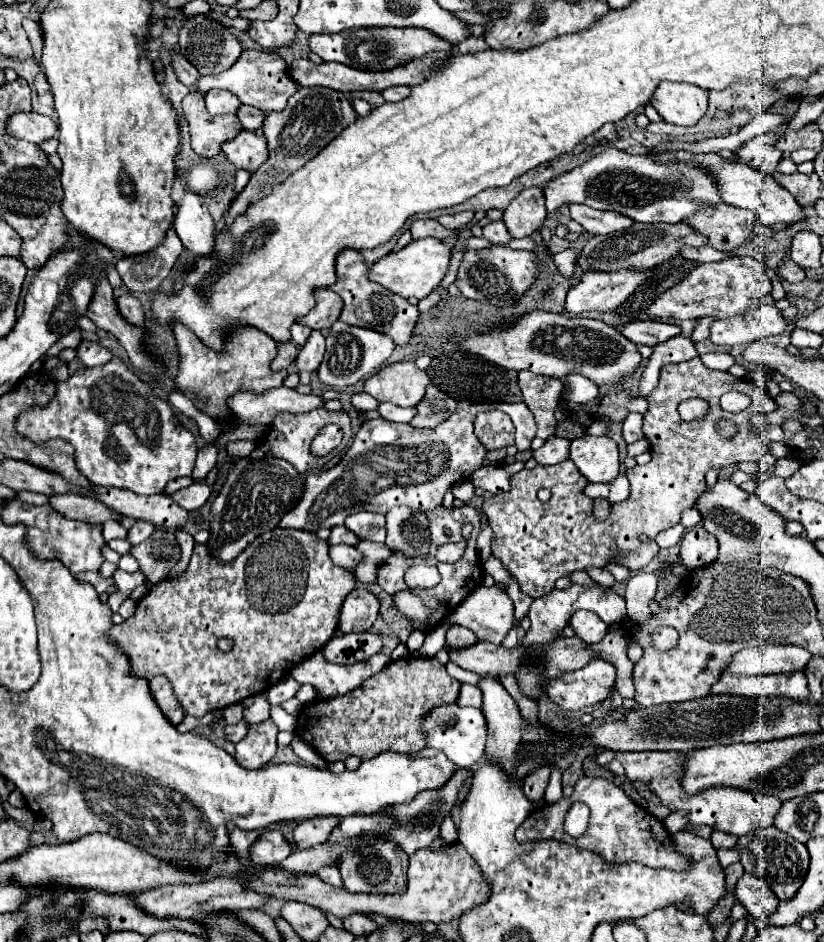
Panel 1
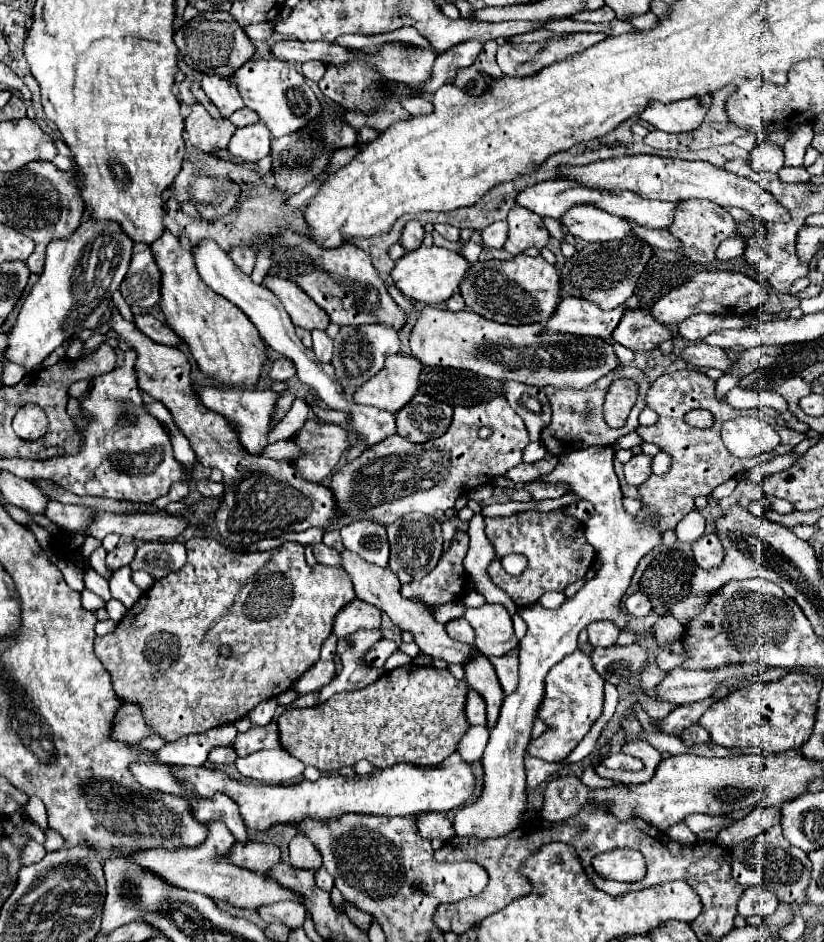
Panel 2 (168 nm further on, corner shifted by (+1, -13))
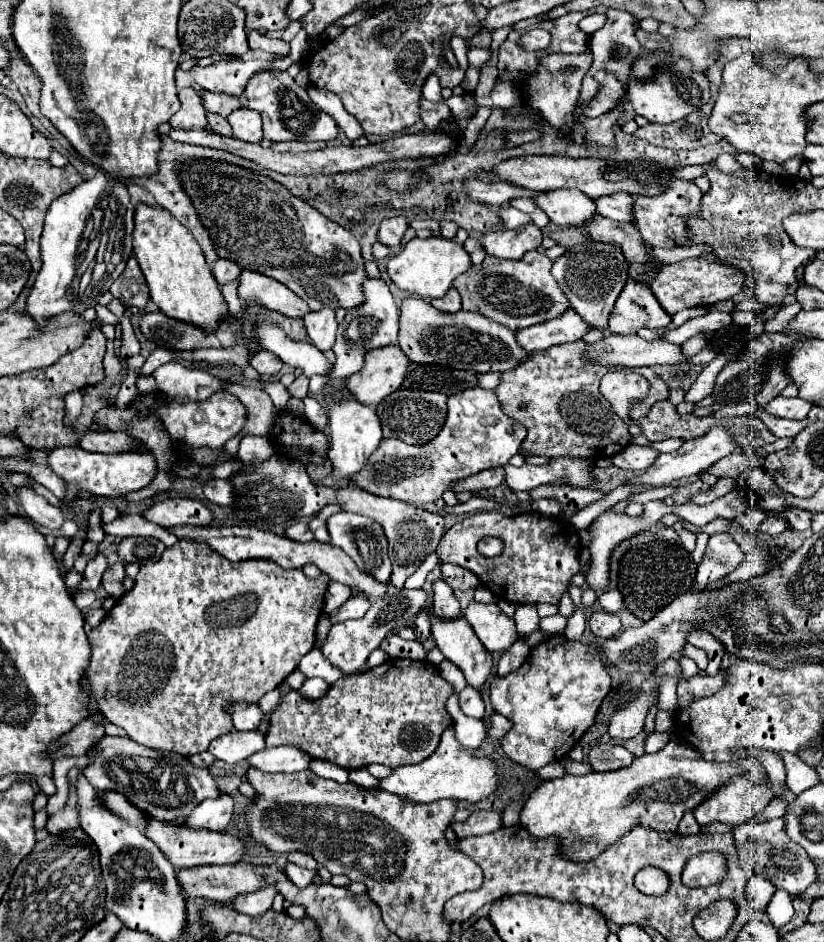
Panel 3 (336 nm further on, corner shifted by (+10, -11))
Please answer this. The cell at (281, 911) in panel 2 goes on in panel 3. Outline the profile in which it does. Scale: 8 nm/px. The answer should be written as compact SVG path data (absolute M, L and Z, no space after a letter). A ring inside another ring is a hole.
M266 887L262 891L256 891L256 893L250 893L250 895L242 895L242 897L234 899L232 905L234 905L234 909L238 913L244 913L244 915L250 915L250 917L260 917L272 907L274 895L276 895L276 889L274 887Z

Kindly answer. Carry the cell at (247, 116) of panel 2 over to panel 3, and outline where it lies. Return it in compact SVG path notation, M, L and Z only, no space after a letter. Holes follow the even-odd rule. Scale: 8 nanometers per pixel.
M204 95L204 107L212 113L228 117L232 111L236 111L242 105L238 99L228 97L228 95Z

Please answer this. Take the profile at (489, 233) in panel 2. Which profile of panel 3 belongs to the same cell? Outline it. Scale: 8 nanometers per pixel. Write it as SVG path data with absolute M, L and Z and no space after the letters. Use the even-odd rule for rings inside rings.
M508 207L508 209L500 209L500 221L504 225L504 229L514 229L514 227L520 227L528 221L532 221L526 213L514 209L514 207Z

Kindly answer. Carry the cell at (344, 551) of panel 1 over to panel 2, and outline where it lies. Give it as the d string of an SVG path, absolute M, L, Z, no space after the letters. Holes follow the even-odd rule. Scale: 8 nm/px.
M321 541L321 543L313 543L313 545L311 545L311 549L313 549L315 559L317 559L321 565L341 567L341 565L339 565L339 553L337 553L335 549L331 549L331 547L323 545L323 541Z

